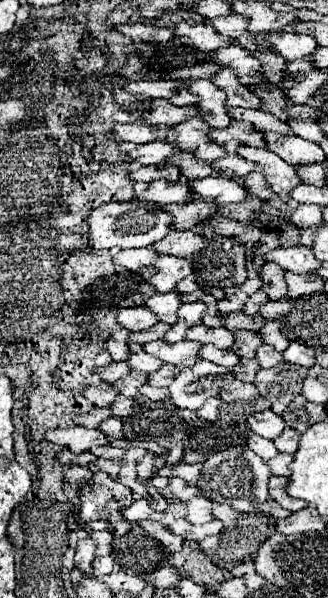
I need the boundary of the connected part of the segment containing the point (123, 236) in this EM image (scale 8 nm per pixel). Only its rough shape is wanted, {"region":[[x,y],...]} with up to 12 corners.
{"region":[[144,201],[106,203],[88,217],[92,249],[140,249],[172,217]]}

